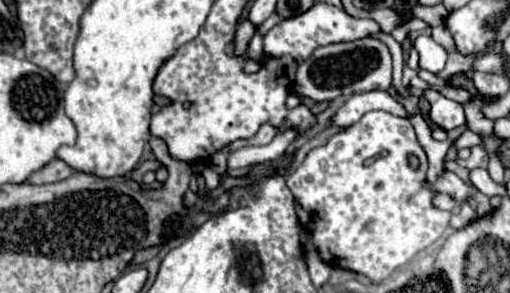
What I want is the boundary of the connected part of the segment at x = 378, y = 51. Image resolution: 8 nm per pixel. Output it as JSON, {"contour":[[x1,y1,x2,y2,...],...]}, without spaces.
{"contour":[[360,38,352,42,338,42,316,48,312,56,298,64,294,82,294,90,314,102,330,102,338,96,390,88,392,88,392,56,388,52,388,46,374,38]]}

